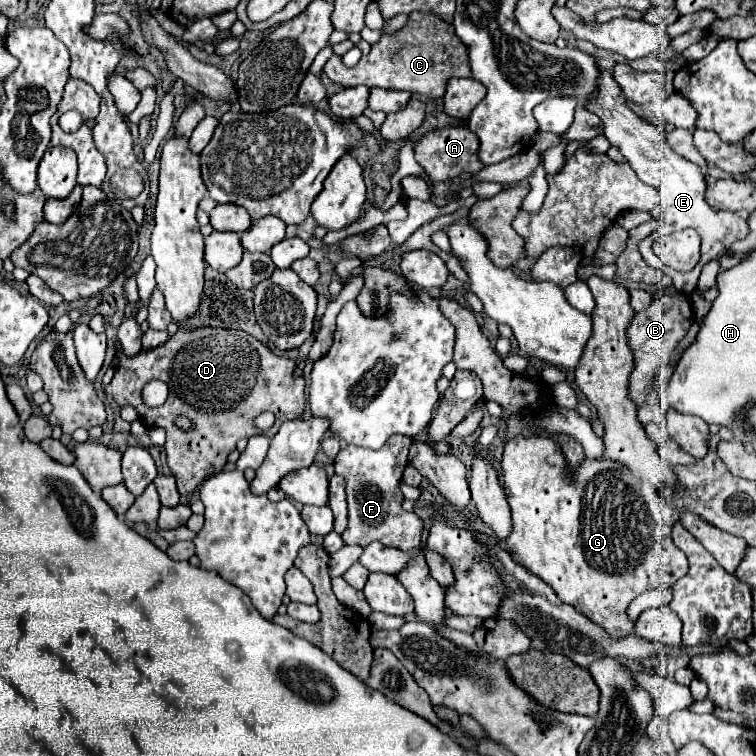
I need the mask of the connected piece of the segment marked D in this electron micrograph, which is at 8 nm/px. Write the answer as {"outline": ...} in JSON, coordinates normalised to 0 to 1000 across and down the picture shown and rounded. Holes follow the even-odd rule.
{"outline":[[[237,434],[234,442],[229,442],[218,455],[202,460],[202,463],[189,463],[184,471],[163,471],[163,463],[155,458],[152,460],[155,474],[157,474],[157,487],[152,489],[152,497],[147,508],[142,511],[142,521],[149,524],[149,529],[157,537],[176,537],[184,545],[184,556],[192,563],[213,563],[221,569],[221,587],[218,587],[218,601],[221,601],[221,614],[229,630],[234,632],[234,646],[239,656],[250,656],[274,630],[295,622],[300,603],[311,595],[313,582],[319,579],[332,579],[345,574],[337,563],[335,556],[340,548],[356,542],[364,548],[366,558],[361,561],[358,569],[348,571],[353,579],[361,579],[374,561],[374,556],[393,556],[403,545],[403,500],[390,497],[393,479],[377,471],[369,471],[358,466],[348,452],[335,447],[327,439],[316,437],[300,437],[300,434]],[[200,503],[213,503],[224,511],[224,526],[216,537],[197,540],[189,526],[187,516],[194,505]],[[234,550],[247,550],[250,556],[258,558],[258,566],[253,571],[239,571],[229,556]]]}

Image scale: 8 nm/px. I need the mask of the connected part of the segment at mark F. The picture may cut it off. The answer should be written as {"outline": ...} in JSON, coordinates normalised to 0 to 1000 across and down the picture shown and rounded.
{"outline":[[[522,574],[507,593],[488,595],[459,587],[448,595],[443,606],[443,624],[456,630],[459,635],[459,664],[462,664],[462,696],[454,704],[456,720],[485,722],[493,714],[501,714],[509,722],[546,728],[557,725],[557,701],[560,690],[546,677],[533,677],[530,664],[533,653],[528,648],[528,638],[533,630],[533,619],[538,616],[544,579]]]}

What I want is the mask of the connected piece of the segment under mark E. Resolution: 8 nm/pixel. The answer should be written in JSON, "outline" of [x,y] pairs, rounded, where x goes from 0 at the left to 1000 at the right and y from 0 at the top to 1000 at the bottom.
{"outline":[[[790,85],[790,90],[792,90],[792,101],[790,101],[790,114],[787,114],[787,127],[776,135],[776,146],[790,151],[798,159],[800,183],[813,196],[819,196],[819,201],[829,209],[829,214],[835,217],[835,222],[840,225],[845,238],[869,249],[869,254],[874,257],[874,265],[877,265],[874,288],[877,291],[874,291],[874,299],[869,307],[888,310],[888,307],[898,307],[903,302],[917,302],[927,312],[927,344],[914,360],[901,362],[901,360],[890,360],[890,357],[877,357],[880,362],[888,365],[896,386],[911,392],[922,381],[922,368],[925,368],[930,349],[948,341],[951,336],[956,336],[970,320],[983,317],[991,310],[991,299],[972,280],[964,280],[964,278],[948,280],[946,275],[940,275],[933,267],[935,241],[933,241],[933,230],[927,228],[927,222],[914,217],[911,212],[906,212],[888,196],[882,196],[880,175],[874,175],[869,167],[851,159],[845,151],[840,151],[829,140],[829,132],[824,130],[824,122],[821,122],[819,111],[813,111],[813,103],[808,101],[808,95],[795,90],[792,85]]]}

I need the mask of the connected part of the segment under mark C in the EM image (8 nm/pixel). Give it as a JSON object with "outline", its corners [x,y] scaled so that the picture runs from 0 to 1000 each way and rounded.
{"outline":[[[546,16],[541,19],[541,26],[530,40],[515,48],[504,48],[504,53],[493,58],[491,69],[485,74],[478,74],[478,79],[467,90],[459,90],[451,82],[451,74],[438,74],[427,93],[443,111],[448,111],[448,106],[456,106],[451,108],[454,116],[483,111],[485,116],[538,119],[544,124],[586,130],[591,108],[597,106],[597,87],[599,87],[599,101],[610,103],[623,101],[618,61],[602,45],[599,32],[589,29],[575,19]]]}

